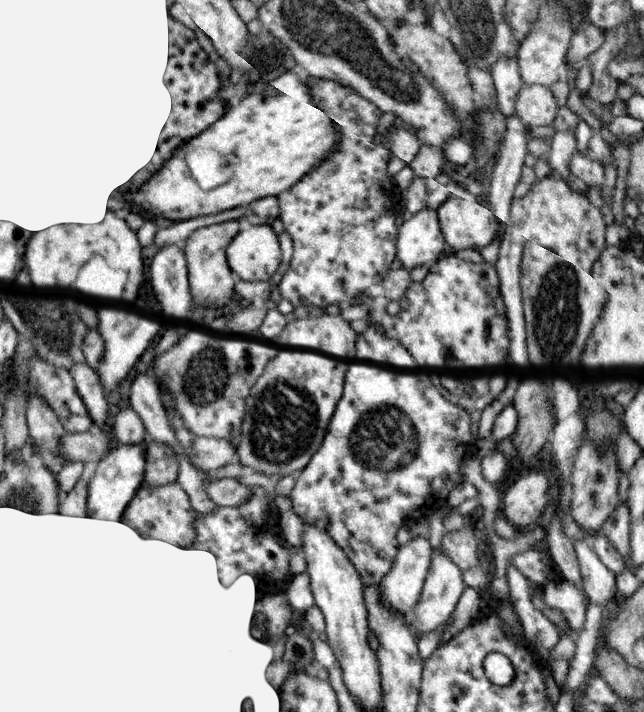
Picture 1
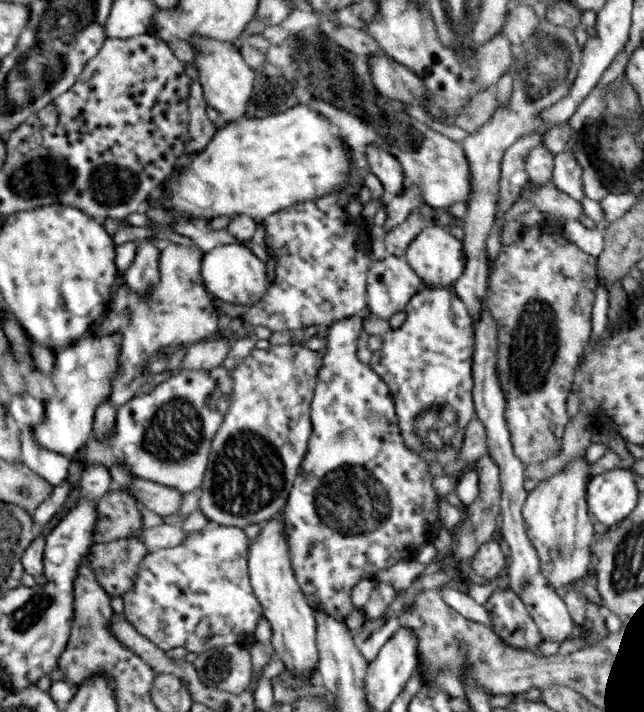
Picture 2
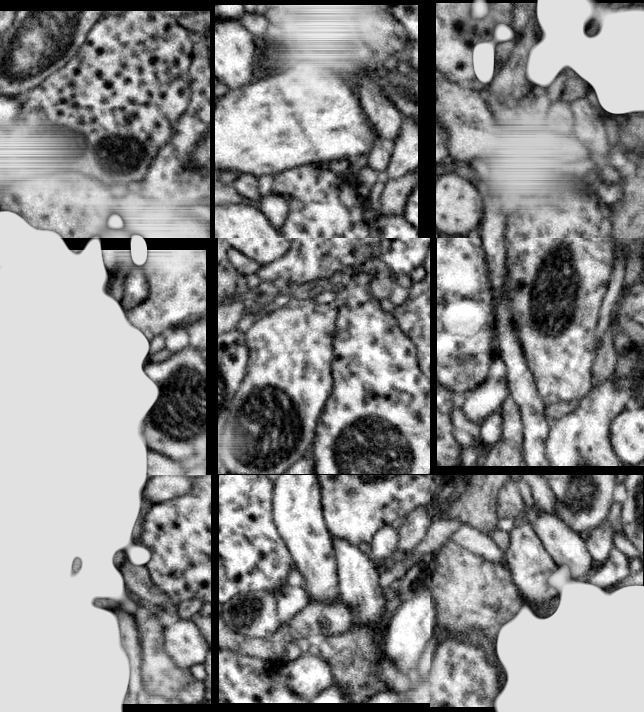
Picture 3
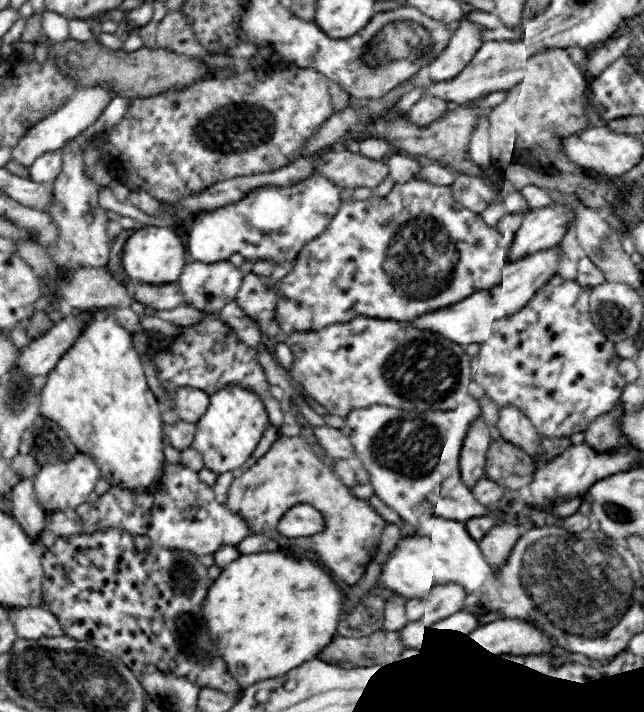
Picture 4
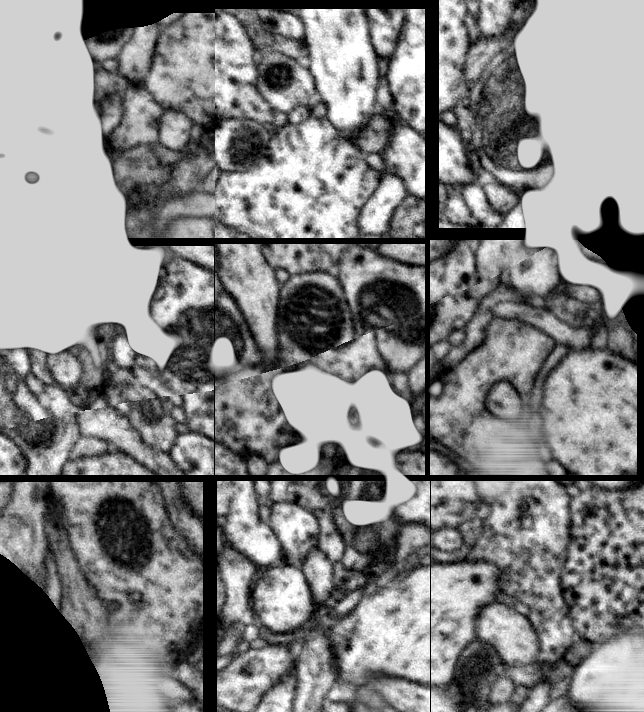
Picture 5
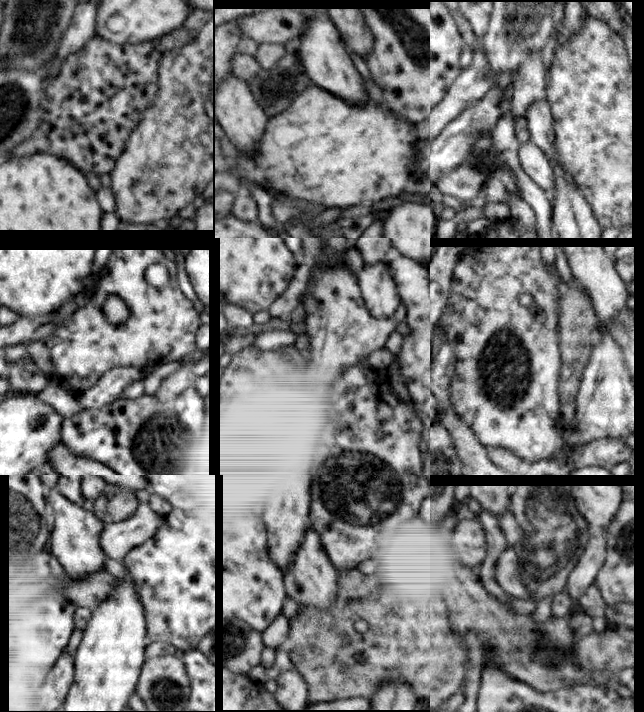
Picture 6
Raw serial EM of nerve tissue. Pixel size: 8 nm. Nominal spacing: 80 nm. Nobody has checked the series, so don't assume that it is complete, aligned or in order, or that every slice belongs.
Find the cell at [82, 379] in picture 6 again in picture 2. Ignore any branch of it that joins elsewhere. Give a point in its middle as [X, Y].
[177, 312]

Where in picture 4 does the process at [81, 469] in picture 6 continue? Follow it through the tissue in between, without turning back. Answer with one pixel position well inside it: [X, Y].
[472, 458]

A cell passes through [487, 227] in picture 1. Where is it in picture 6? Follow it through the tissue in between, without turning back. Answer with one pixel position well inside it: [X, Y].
[415, 234]

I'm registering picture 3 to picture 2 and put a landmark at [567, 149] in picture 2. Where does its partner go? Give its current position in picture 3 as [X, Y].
[584, 98]

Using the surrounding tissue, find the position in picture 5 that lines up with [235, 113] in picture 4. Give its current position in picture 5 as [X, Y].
[108, 545]

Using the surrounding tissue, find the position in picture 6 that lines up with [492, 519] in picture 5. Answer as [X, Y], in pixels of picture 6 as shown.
[193, 197]

